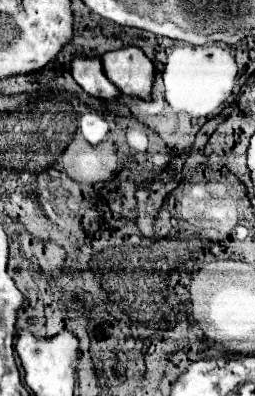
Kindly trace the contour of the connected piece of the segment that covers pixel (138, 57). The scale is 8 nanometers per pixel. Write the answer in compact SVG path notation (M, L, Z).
M136 46L120 48L102 54L102 66L108 80L122 92L130 96L150 96L154 84L152 62Z

